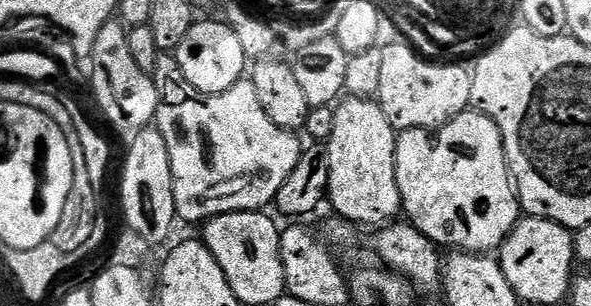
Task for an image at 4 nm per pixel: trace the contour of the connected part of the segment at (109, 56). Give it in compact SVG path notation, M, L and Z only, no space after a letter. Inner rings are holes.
M111 20L103 24L103 28L99 28L99 36L95 36L91 55L93 94L97 97L98 108L105 113L106 120L115 129L136 132L146 129L156 119L161 101L152 73L135 64L131 48L127 44L128 35L127 27L120 20Z

